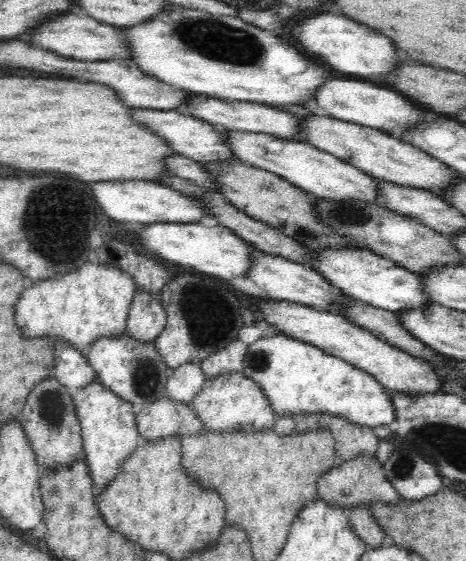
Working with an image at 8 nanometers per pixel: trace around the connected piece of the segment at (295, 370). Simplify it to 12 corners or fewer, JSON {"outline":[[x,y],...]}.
{"outline":[[279,333],[242,373],[277,416],[392,426],[369,372]]}

